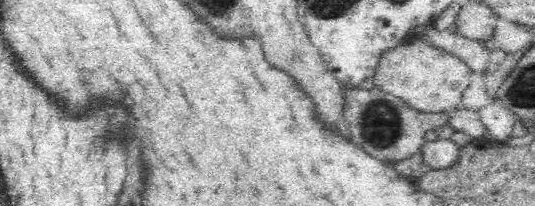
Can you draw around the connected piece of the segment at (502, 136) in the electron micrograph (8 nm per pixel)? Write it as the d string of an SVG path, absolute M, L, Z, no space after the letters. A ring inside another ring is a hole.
M495 100L478 111L483 124L490 130L495 141L506 143L511 138L513 128L515 128L515 121L519 120L511 111Z

